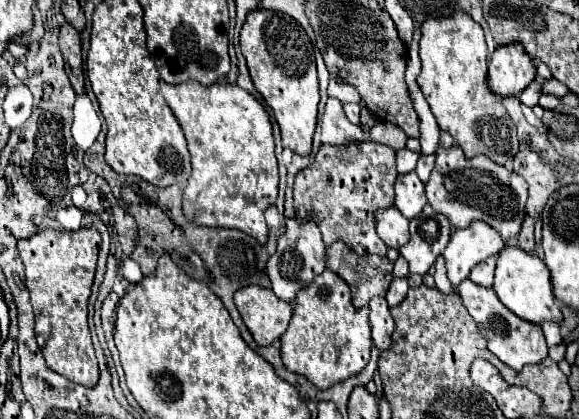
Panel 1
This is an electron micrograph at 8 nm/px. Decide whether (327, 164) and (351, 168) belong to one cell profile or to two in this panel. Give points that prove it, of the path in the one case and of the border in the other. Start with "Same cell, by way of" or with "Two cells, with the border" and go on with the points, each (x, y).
Same cell, by way of (339, 167)

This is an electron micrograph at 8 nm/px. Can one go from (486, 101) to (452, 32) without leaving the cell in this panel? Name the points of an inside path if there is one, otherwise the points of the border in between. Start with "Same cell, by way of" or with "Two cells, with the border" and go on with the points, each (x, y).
Same cell, by way of (472, 68)

